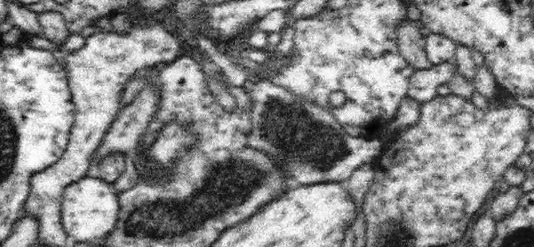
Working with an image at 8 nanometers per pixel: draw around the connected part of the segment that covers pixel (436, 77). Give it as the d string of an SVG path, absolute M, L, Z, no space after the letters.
M455 60L445 61L431 69L419 69L411 75L408 84L408 97L414 103L431 101L437 96L437 87L447 84L457 74L458 67Z

